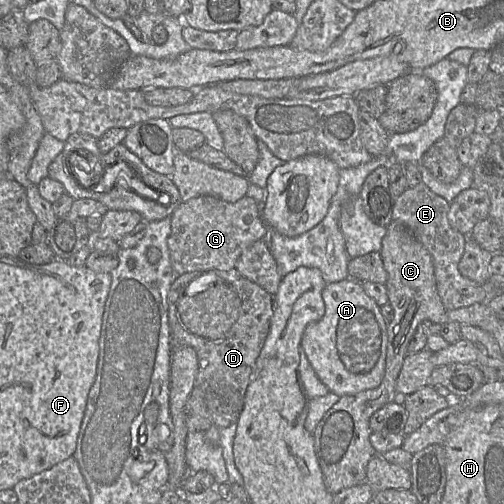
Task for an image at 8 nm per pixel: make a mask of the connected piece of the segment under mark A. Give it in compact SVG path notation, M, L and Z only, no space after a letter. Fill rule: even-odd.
M350 277L326 284L322 291L322 299L325 306L323 317L306 326L300 342L317 377L329 392L339 397L376 388L384 376L387 349L387 323L380 307L364 292L361 282Z

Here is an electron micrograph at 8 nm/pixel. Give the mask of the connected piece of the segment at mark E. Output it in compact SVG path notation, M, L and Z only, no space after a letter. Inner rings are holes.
M424 183L407 188L394 201L392 220L405 226L428 250L434 264L436 287L446 311L487 303L501 292L501 280L490 279L483 284L460 274L458 264L463 256L468 236L459 233L448 220L449 202L432 192Z

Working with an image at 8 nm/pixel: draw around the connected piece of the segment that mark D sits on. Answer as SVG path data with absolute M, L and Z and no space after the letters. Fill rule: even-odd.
M235 268L220 271L194 271L176 276L167 296L168 322L170 327L171 352L182 346L192 347L198 359L198 372L193 389L185 405L188 431L205 432L212 426L212 412L221 412L231 424L235 423L243 408L244 397L249 385L256 360L270 330L274 297L256 283L242 276ZM219 278L230 284L241 299L238 319L218 340L210 340L194 335L187 330L179 317L177 301L184 294L199 293L196 280L207 281Z

